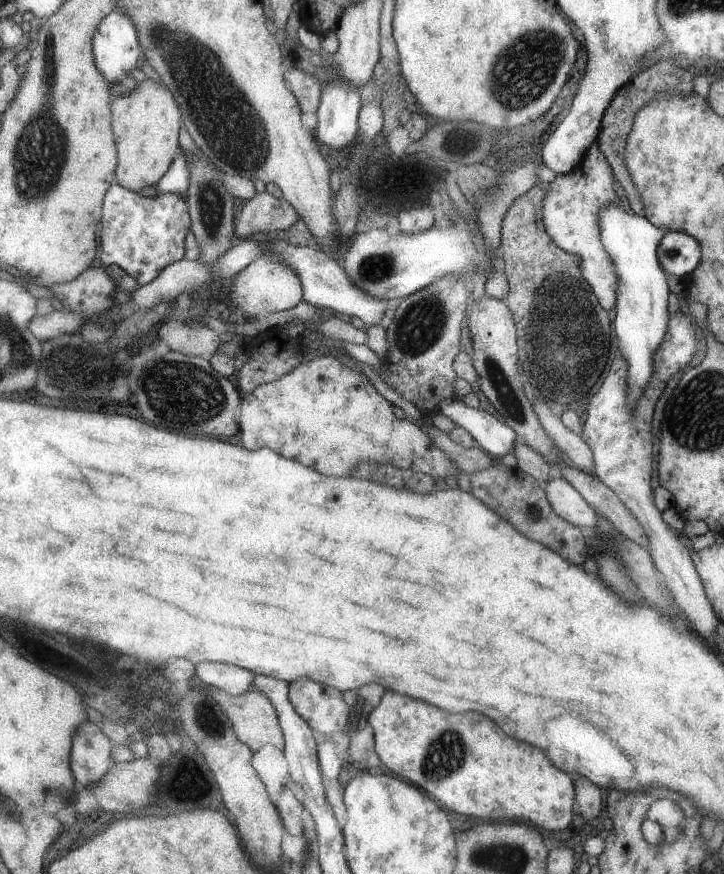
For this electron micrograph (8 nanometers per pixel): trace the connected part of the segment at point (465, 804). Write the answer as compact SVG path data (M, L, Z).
M386 692L382 702L379 706L372 710L372 714L368 716L368 723L373 729L373 734L375 737L375 752L378 754L379 760L384 764L385 771L389 774L398 774L402 778L406 778L408 782L420 786L422 790L428 790L432 794L432 798L436 798L438 802L442 802L442 806L458 812L458 814L464 814L464 816L476 816L476 818L482 818L486 821L509 821L509 820L518 820L518 822L530 822L532 826L540 828L542 833L552 832L552 830L562 830L566 829L570 820L574 818L574 784L570 780L568 774L564 774L562 770L558 770L556 766L552 766L552 762L546 758L546 754L540 750L540 748L534 748L526 742L518 742L510 736L504 734L502 728L496 726L496 722L492 722L490 718L478 714L478 712L464 712L464 714L450 714L442 708L436 708L436 706L430 706L430 704L424 704L422 700L414 700L414 698L408 698L404 694L398 694L398 692Z

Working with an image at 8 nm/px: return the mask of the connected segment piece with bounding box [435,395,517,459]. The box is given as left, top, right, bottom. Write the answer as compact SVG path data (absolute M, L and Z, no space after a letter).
M458 396L444 398L440 408L435 413L442 414L454 422L457 426L466 428L475 443L486 450L493 458L501 459L510 454L516 446L516 432L500 422L480 407L470 408L464 402L458 400Z

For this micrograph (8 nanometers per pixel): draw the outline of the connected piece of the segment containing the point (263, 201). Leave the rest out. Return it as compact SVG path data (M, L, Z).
M267 191L256 192L237 215L236 237L246 239L254 232L280 234L298 219L296 210L284 198L276 198Z

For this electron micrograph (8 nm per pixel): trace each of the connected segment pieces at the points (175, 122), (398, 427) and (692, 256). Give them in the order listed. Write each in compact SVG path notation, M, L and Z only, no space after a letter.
M147 76L136 84L138 86L134 86L129 95L114 98L113 114L119 146L117 184L139 193L145 186L156 185L171 169L180 152L179 134L184 123L183 112L166 84L157 83Z
M320 356L310 362L296 366L290 374L282 375L278 380L260 384L250 394L244 394L243 406L240 406L240 445L246 450L270 448L285 458L298 460L304 466L318 470L320 474L350 478L360 464L380 464L392 466L398 470L414 470L430 474L440 483L450 476L461 472L438 446L431 436L410 420L398 422L392 404L382 398L375 387L364 378L364 374L352 370L332 356Z
M668 231L660 242L660 262L664 264L664 270L668 270L668 274L686 279L703 260L703 250L700 254L700 248L702 243L690 234Z

